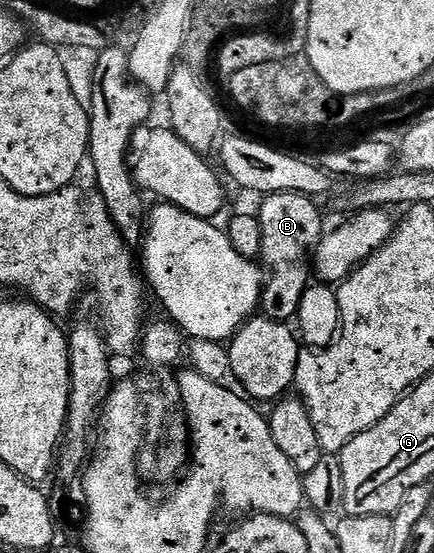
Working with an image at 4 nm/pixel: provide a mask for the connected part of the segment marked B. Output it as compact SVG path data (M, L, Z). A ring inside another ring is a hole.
M282 192L265 196L256 214L261 229L260 261L264 268L261 314L277 323L291 322L299 311L300 298L310 285L309 270L304 257L317 246L324 233L322 217L313 198L298 192Z

